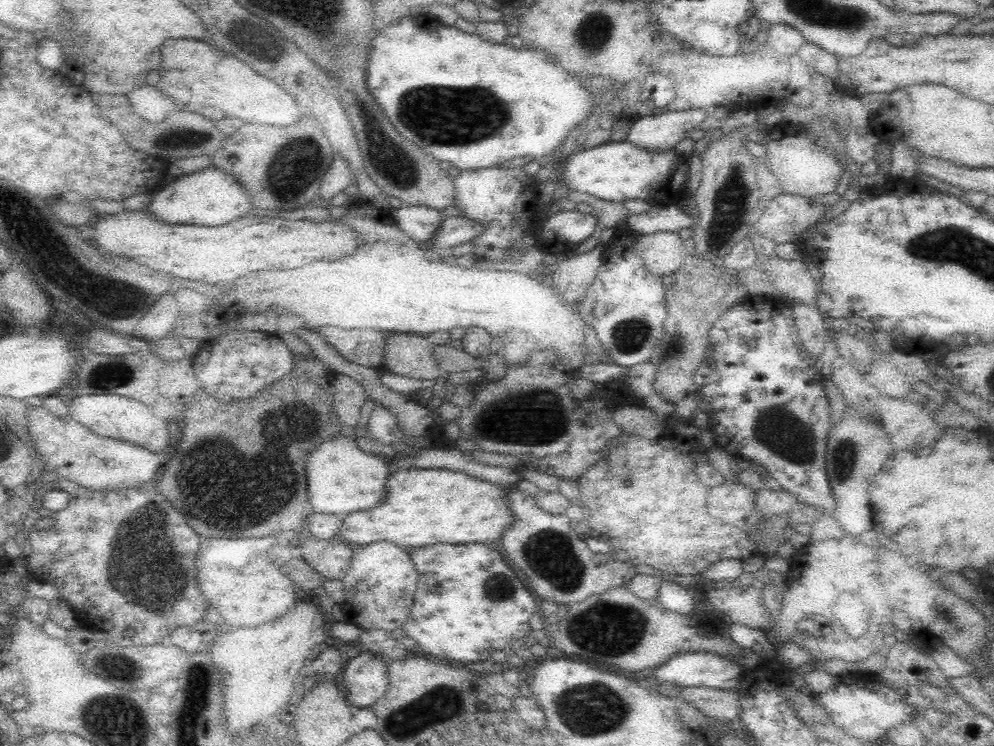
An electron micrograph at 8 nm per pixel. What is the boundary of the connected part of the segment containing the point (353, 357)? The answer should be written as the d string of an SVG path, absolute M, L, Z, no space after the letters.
M322 326L316 331L346 360L366 368L383 369L383 346L387 335L384 331L346 330L335 326Z

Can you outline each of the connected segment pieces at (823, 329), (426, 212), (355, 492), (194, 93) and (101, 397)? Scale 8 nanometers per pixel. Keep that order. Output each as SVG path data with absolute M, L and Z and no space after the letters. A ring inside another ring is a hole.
M792 302L790 307L794 312L795 325L805 349L817 360L828 340L827 326L823 323L821 313L812 305L798 302Z
M420 205L389 207L385 213L405 235L420 242L424 248L444 219L441 210Z
M334 434L328 440L322 440L306 456L306 482L308 511L322 514L350 514L356 510L372 509L384 498L384 482L388 480L388 464L366 454L356 443L356 437ZM314 508L314 510L312 510Z
M172 40L164 44L158 90L168 94L178 105L178 110L198 112L211 121L232 116L246 120L248 124L282 128L295 125L303 114L302 106L272 80L260 76L238 58L226 56L200 40Z
M90 394L90 396L76 396L70 402L70 416L68 418L79 422L82 426L89 428L96 434L104 434L110 438L118 438L132 442L136 446L144 446L152 452L164 452L168 448L168 430L166 426L160 422L160 418L156 418L152 410L142 402L130 400L130 398L122 398L122 396L114 396L114 394Z

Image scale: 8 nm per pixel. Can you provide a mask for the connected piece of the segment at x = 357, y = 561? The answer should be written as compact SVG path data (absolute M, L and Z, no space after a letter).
M374 542L353 554L347 574L340 582L345 589L345 598L338 605L337 612L343 620L343 631L351 633L378 628L398 634L412 612L419 578L406 550L390 542Z

